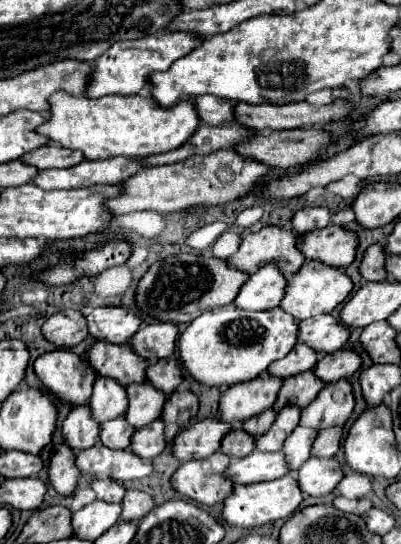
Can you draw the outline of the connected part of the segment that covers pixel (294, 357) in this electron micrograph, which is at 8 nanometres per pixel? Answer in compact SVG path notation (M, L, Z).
M299 342L283 360L275 360L275 364L271 364L269 372L273 376L279 376L279 378L289 378L289 376L295 376L299 372L311 370L315 366L317 358L319 356L317 356L317 352L313 348Z

